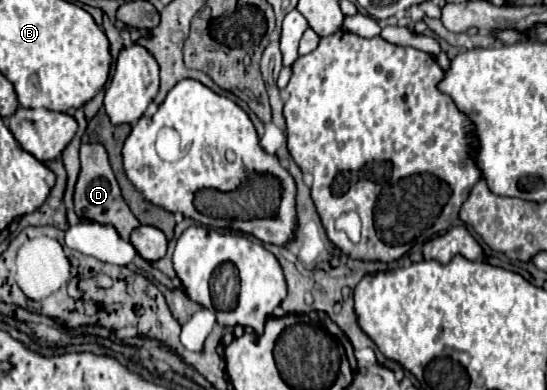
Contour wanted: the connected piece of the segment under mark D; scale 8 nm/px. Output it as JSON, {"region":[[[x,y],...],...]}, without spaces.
{"region":[[[83,144],[81,146],[81,172],[79,180],[75,184],[75,212],[83,220],[95,220],[101,224],[111,224],[115,230],[129,240],[129,234],[139,226],[139,220],[133,216],[133,212],[127,208],[117,178],[111,170],[107,150],[103,144]]]}

